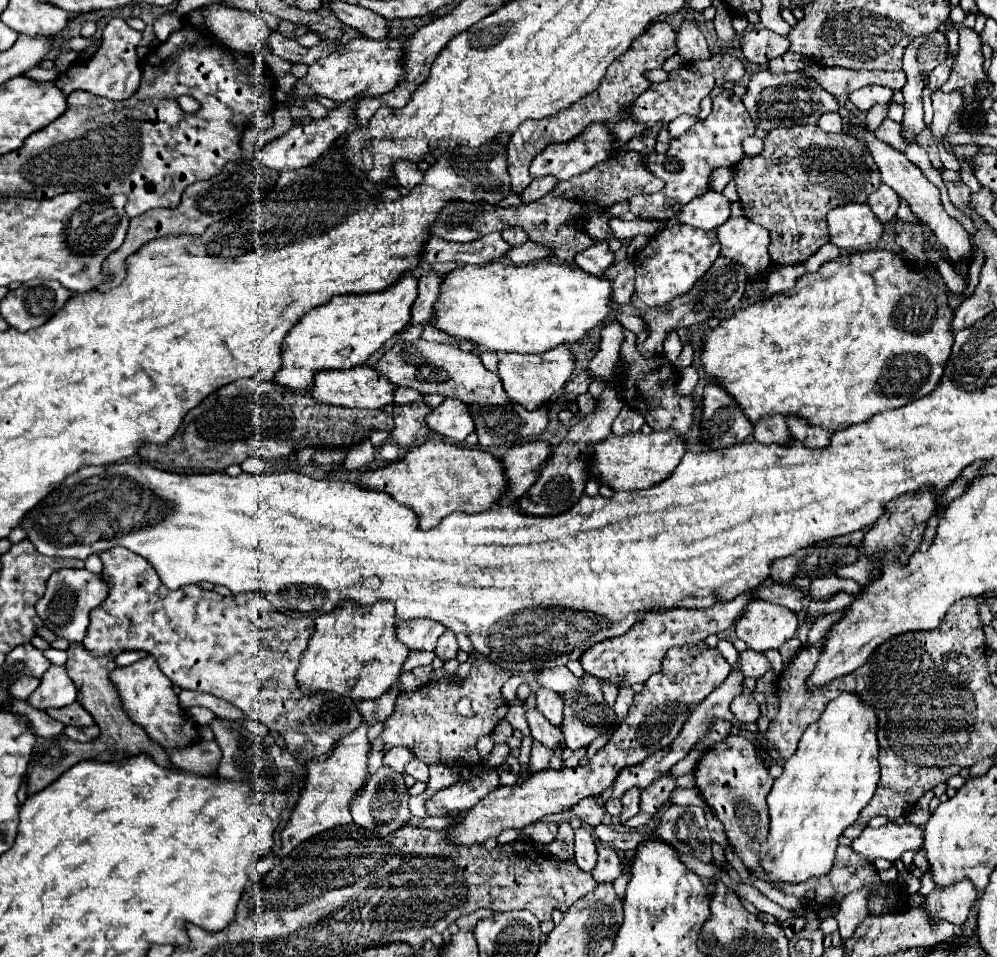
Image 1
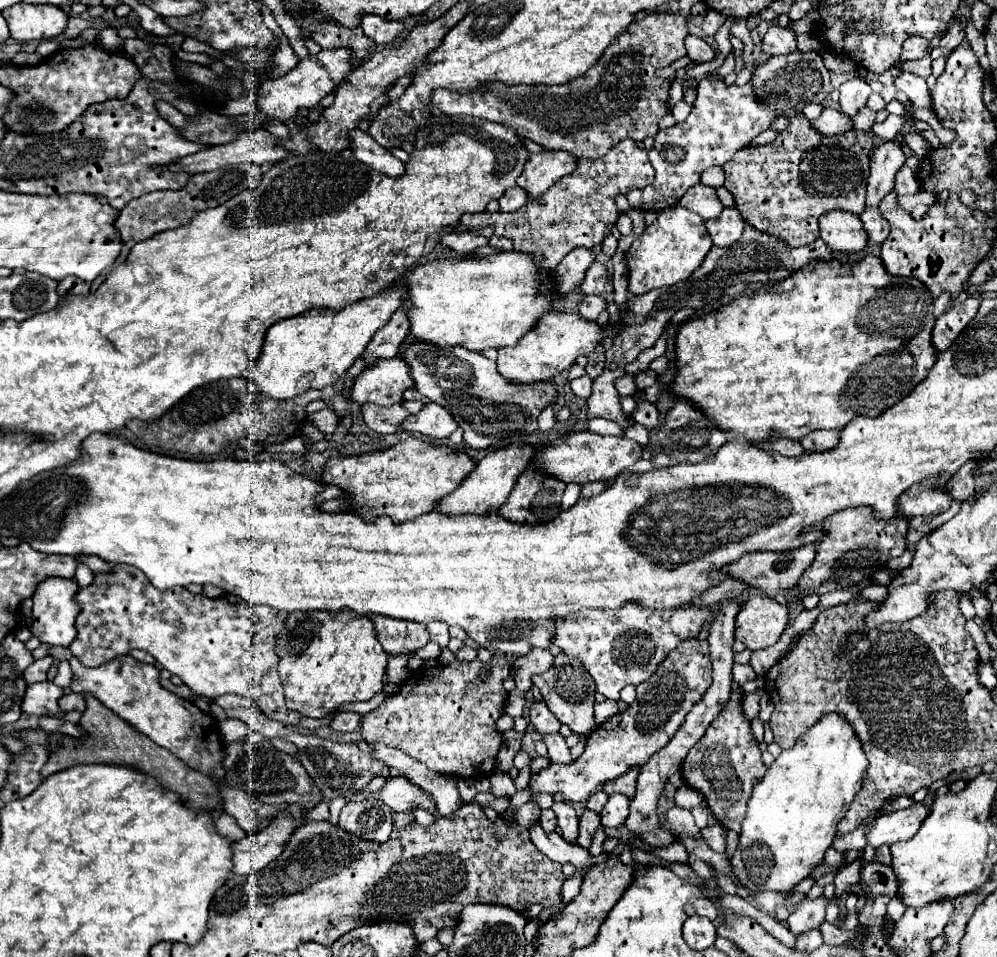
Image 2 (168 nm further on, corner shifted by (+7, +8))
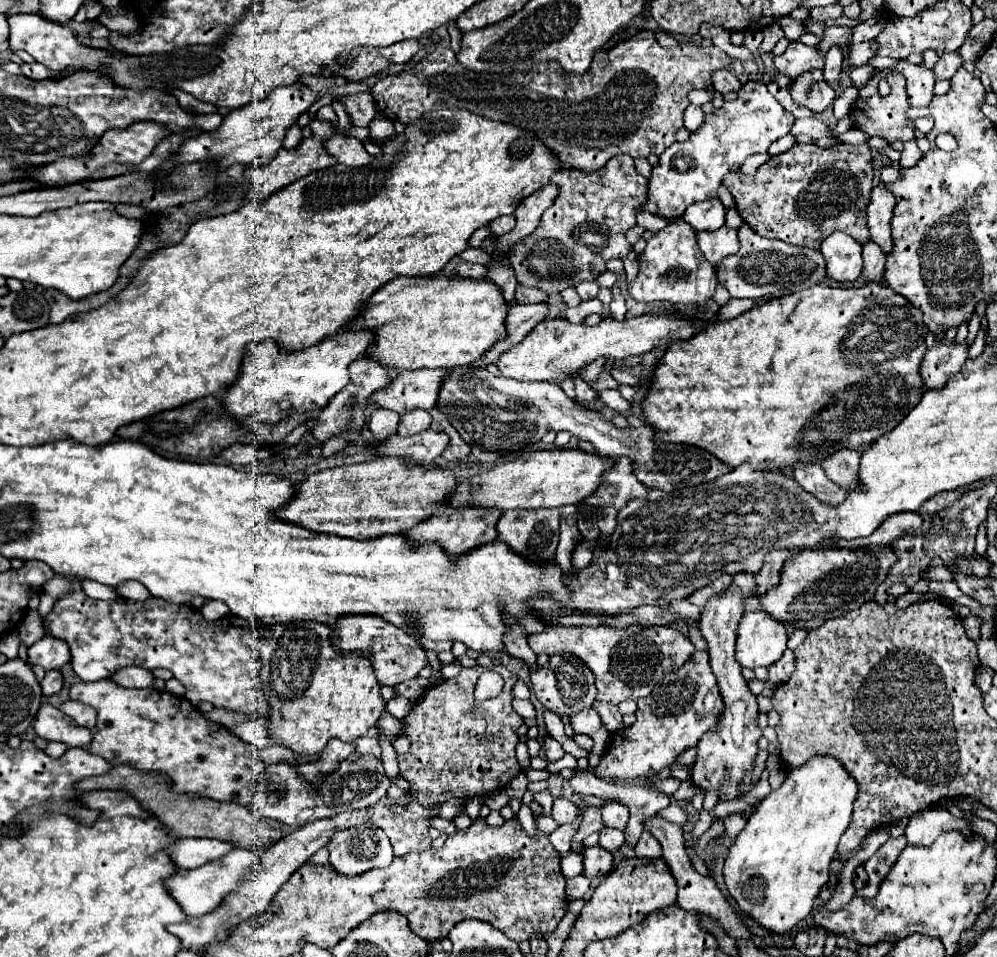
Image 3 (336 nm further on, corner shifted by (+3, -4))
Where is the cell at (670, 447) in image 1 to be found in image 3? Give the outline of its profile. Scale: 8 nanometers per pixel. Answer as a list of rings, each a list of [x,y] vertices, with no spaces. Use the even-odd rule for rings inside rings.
[[[566,448],[566,450],[540,450],[540,452],[526,452],[520,458],[498,464],[492,470],[474,476],[466,482],[460,482],[456,492],[450,496],[448,506],[464,508],[464,506],[478,506],[478,508],[558,508],[564,504],[580,504],[584,498],[592,496],[600,486],[604,472],[614,468],[612,458],[604,458],[600,454],[588,454],[580,448]]]

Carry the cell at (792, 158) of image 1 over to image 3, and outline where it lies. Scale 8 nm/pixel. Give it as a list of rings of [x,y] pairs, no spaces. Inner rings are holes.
[[[794,144],[788,152],[778,154],[770,158],[766,164],[762,164],[756,174],[728,174],[724,178],[724,186],[732,192],[736,200],[736,210],[742,216],[742,220],[762,238],[778,238],[788,244],[796,246],[808,246],[808,248],[820,248],[822,240],[828,238],[832,232],[842,230],[856,238],[860,244],[864,244],[870,238],[868,224],[866,224],[866,206],[870,200],[872,190],[872,158],[874,152],[868,144],[850,146],[850,144],[838,144],[832,148],[818,148],[816,144]]]

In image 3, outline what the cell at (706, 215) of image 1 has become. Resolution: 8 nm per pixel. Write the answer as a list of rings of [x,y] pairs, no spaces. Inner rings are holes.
[[[718,198],[704,200],[700,204],[688,206],[688,212],[684,212],[684,220],[692,224],[698,232],[700,230],[718,230],[724,226],[724,214],[726,208]]]

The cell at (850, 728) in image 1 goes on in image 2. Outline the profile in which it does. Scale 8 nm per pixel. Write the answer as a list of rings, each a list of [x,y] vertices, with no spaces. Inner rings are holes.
[[[838,714],[824,716],[824,720],[800,736],[790,750],[784,750],[768,768],[766,776],[752,788],[752,796],[748,800],[746,818],[738,834],[740,842],[736,852],[730,856],[734,876],[740,880],[740,884],[752,894],[766,890],[790,894],[794,886],[808,878],[812,870],[822,862],[824,852],[830,848],[836,836],[838,822],[846,816],[852,798],[862,788],[866,766],[868,760],[860,748],[860,740],[856,740],[850,724]]]

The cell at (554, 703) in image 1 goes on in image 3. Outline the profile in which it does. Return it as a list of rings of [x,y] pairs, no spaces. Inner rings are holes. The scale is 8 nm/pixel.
[[[550,734],[544,736],[544,740],[542,740],[542,750],[544,750],[544,754],[546,754],[546,758],[548,758],[550,762],[552,762],[552,760],[558,760],[558,758],[564,756],[562,746],[560,746]]]

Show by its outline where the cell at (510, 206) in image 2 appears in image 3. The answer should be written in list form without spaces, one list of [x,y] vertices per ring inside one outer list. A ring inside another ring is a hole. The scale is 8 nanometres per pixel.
[[[500,216],[500,218],[492,220],[490,230],[492,230],[492,234],[502,236],[504,232],[510,232],[514,228],[514,222],[516,222],[516,216]]]

